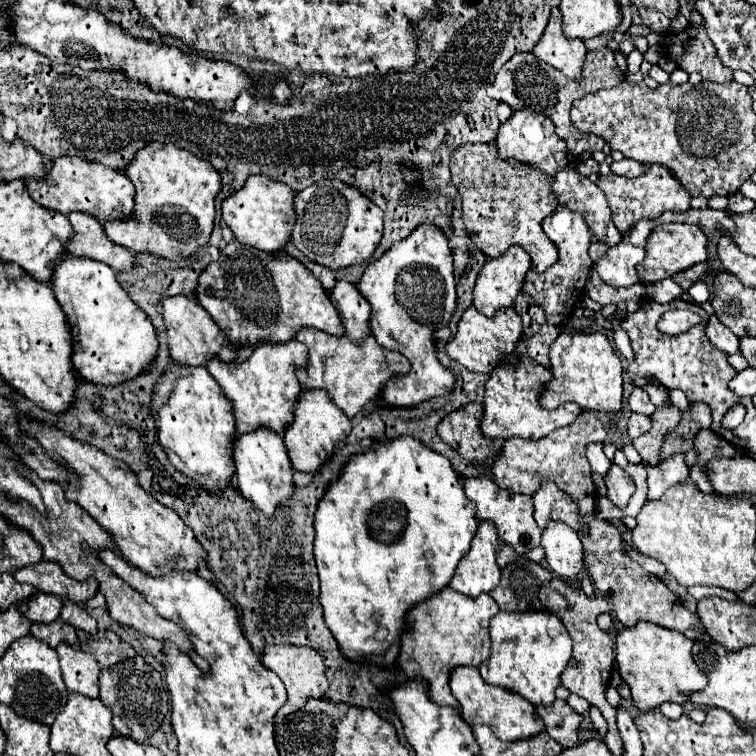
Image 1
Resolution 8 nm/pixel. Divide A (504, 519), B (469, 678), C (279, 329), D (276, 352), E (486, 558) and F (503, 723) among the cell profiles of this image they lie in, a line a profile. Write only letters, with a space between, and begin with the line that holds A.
A
B F
C
D
E

